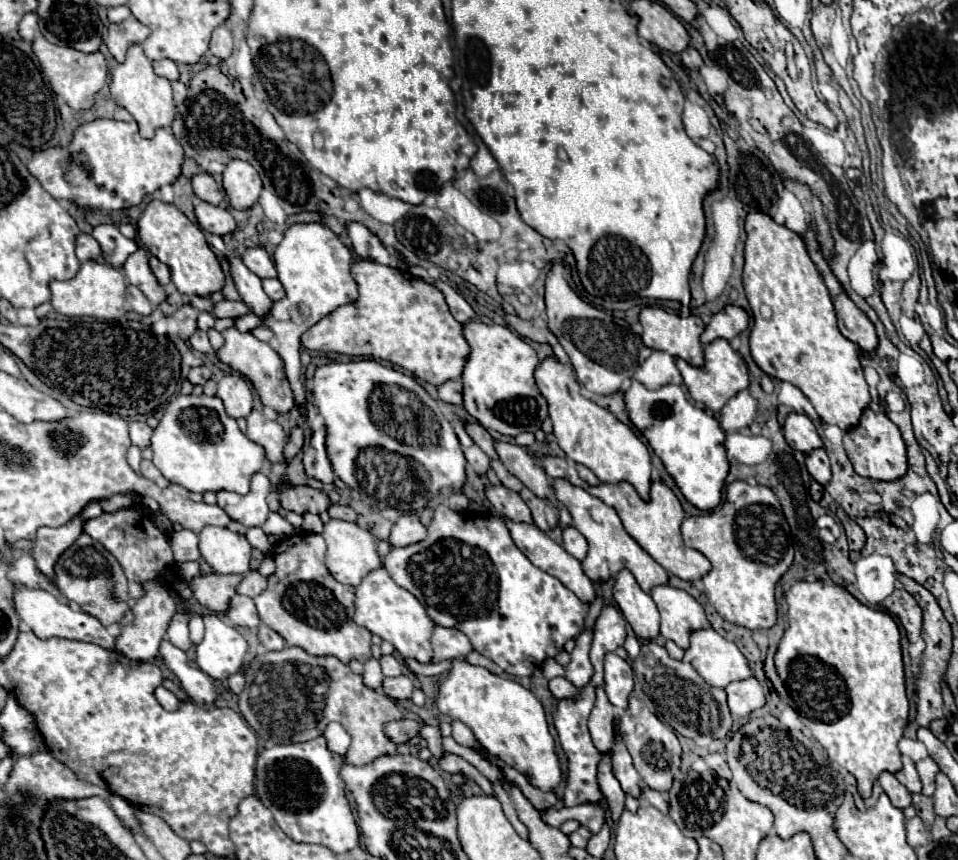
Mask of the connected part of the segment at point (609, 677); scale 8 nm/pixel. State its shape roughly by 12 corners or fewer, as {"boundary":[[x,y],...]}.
{"boundary":[[615,653],[605,657],[605,685],[617,711],[627,709],[633,669]]}

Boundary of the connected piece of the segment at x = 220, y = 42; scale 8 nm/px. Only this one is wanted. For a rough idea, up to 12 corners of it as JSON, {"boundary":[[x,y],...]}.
{"boundary":[[225,25],[213,31],[209,49],[219,59],[233,51],[233,35]]}

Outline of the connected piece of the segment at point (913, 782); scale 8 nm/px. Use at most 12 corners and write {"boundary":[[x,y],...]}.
{"boundary":[[903,757],[903,769],[895,773],[909,793],[921,793],[915,763]]}

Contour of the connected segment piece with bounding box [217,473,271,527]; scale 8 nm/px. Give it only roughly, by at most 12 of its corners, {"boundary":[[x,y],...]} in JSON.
{"boundary":[[251,477],[251,491],[217,493],[229,519],[259,527],[269,515],[265,497],[271,481]]}

